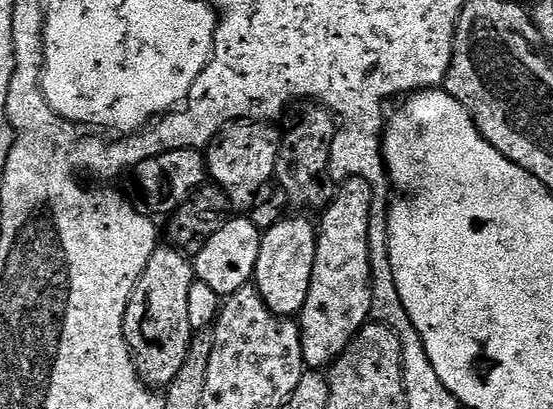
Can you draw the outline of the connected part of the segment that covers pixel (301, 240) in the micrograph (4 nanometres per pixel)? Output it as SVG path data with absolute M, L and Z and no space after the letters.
M282 218L278 224L264 229L259 246L259 262L253 280L265 305L276 316L296 317L307 302L311 274L315 266L318 229L309 220Z

